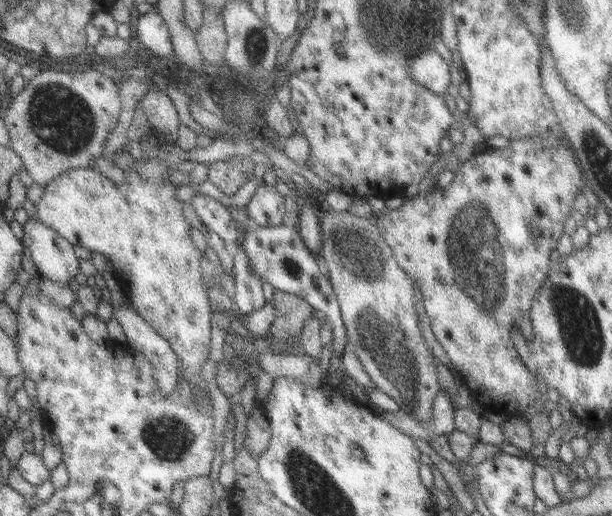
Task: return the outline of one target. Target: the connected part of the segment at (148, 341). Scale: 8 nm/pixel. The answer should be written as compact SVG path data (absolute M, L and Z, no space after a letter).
M126 304L112 308L114 319L118 321L126 344L134 351L140 351L153 369L154 385L160 395L168 395L177 384L179 361L168 342L160 337L134 310Z

